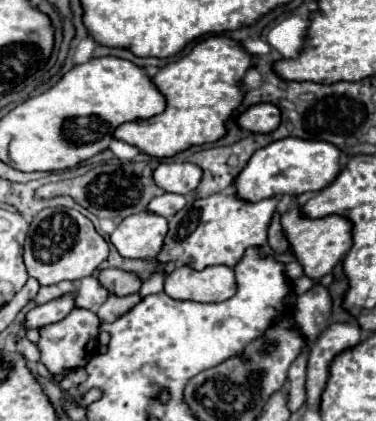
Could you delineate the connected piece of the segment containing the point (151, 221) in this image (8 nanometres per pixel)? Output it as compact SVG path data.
M146 211L126 217L110 235L110 243L122 257L128 259L152 259L162 247L162 239L168 231L168 221Z

